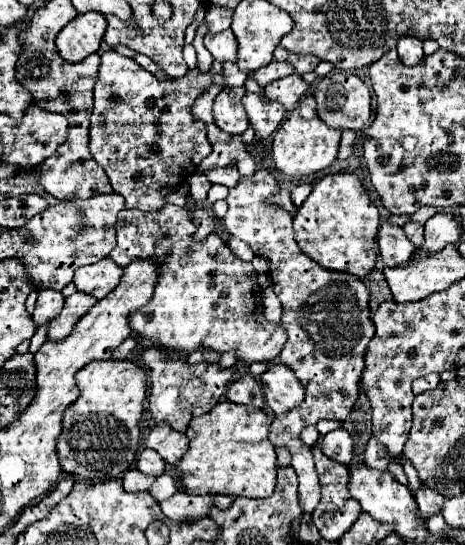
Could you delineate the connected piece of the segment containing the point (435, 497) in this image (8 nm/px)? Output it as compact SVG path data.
M422 484L416 492L416 502L418 502L418 508L420 508L420 514L422 518L430 518L434 514L440 514L442 510L442 502L444 502L444 496L432 488L428 488L426 484Z

